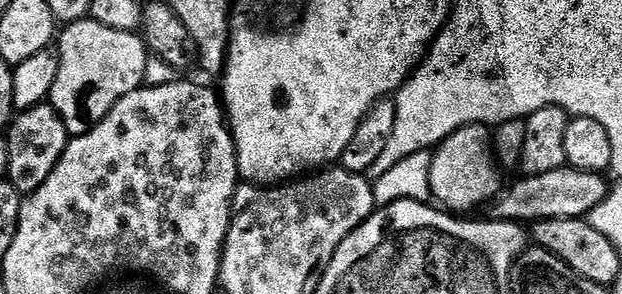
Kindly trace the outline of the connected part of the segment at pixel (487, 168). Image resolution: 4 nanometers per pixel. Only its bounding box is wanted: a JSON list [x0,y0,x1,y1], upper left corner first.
[431,126,498,213]

